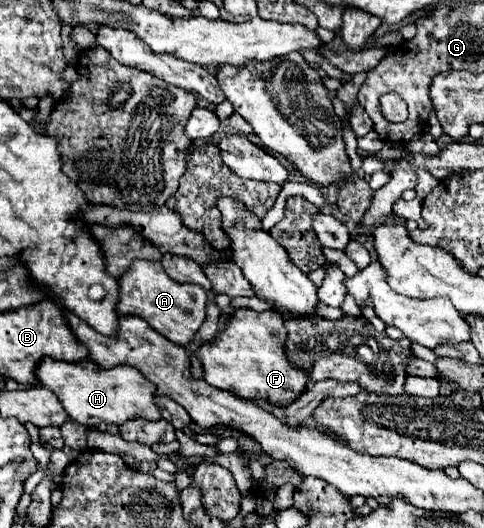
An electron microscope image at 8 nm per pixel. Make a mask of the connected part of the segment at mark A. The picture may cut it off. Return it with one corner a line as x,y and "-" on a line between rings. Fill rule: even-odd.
136,259
120,279
120,303
116,307
120,317
142,317
152,329
176,345
188,345
206,319
206,291
200,285
180,285
166,275
160,263

